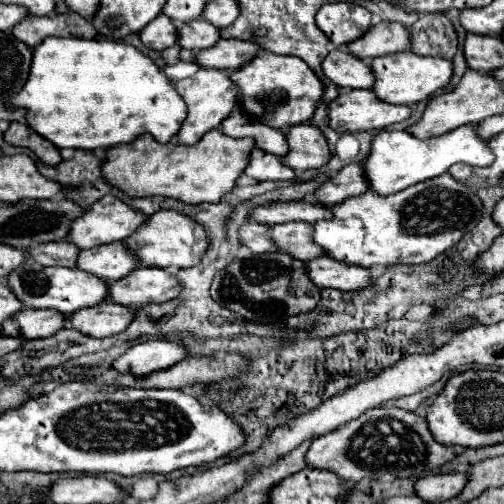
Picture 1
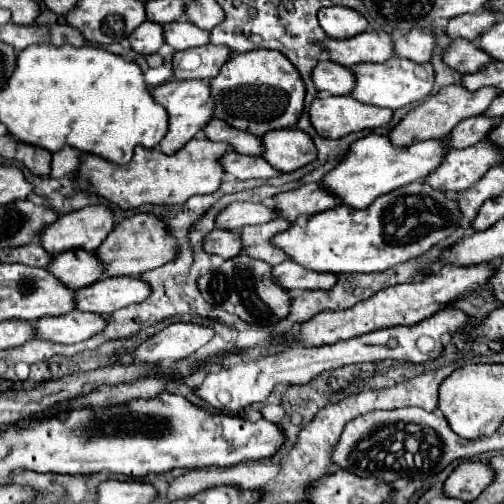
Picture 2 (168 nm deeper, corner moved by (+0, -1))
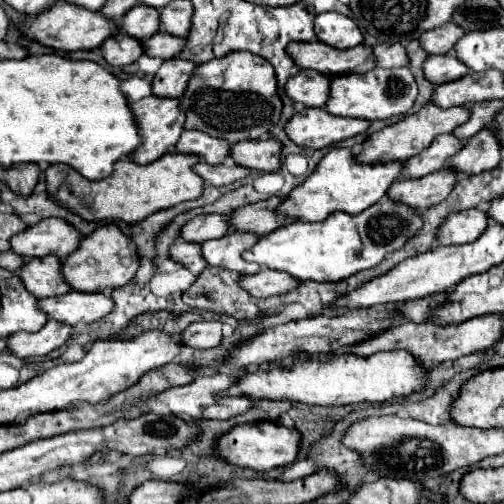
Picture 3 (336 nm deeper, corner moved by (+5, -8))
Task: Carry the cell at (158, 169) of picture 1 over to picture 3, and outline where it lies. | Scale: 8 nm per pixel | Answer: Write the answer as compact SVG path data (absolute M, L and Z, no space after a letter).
M179 152L165 154L147 166L139 166L125 158L115 164L113 176L107 176L99 182L83 178L79 172L73 172L73 168L65 164L51 164L43 174L49 198L59 206L63 208L67 206L67 210L77 212L83 220L87 222L123 220L127 224L135 224L157 210L171 208L179 202L195 200L197 196L201 196L203 180L193 172L193 164L197 162L199 158L195 154L179 154Z

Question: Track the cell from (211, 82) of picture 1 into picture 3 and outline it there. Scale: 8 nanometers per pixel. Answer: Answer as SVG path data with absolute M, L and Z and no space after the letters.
M147 96L147 98L141 98L137 102L131 102L129 106L133 110L133 118L137 122L139 136L141 136L139 148L135 148L135 152L129 158L131 158L131 162L137 162L137 164L151 164L151 162L161 158L167 150L171 150L177 144L177 140L179 140L179 136L183 132L185 114L181 112L179 102L175 98Z

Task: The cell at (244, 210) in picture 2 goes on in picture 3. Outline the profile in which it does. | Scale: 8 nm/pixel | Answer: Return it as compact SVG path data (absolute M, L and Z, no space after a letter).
M207 214L207 216L195 216L193 220L189 220L179 236L187 242L195 242L201 244L205 240L213 240L213 238L221 238L225 236L229 230L229 218L221 216L221 214Z

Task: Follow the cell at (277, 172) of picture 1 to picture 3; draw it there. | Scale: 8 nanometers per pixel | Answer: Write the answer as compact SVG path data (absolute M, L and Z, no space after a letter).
M197 162L193 172L197 172L211 186L227 186L227 184L233 184L235 180L243 180L245 176L249 176L249 170L241 168L237 164L211 166L205 162Z

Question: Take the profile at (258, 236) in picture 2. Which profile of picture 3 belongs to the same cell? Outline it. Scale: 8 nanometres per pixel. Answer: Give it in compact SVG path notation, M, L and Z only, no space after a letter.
M229 232L223 238L203 242L203 258L209 266L233 270L237 274L257 274L259 266L241 258L241 252L249 250L257 242L257 236L249 232Z

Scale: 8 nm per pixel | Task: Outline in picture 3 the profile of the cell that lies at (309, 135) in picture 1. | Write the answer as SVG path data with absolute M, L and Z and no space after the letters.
M273 138L269 140L247 140L231 146L231 158L235 164L251 170L275 172L281 164L281 144Z

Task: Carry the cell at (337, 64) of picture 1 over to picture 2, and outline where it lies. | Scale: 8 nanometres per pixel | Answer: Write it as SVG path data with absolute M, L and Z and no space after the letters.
M318 61L312 71L312 81L318 91L332 95L348 95L350 89L354 89L354 73L334 61Z

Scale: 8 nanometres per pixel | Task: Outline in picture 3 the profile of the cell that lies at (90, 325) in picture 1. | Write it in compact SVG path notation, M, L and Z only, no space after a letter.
M47 320L47 324L39 332L15 332L7 338L7 348L17 358L37 358L45 356L59 346L63 346L73 328L67 324L57 324L57 320Z

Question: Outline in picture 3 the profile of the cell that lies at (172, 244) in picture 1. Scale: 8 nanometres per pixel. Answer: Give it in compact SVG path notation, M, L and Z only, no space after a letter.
M103 224L95 228L89 236L81 238L77 252L63 258L61 264L63 264L63 278L73 290L103 292L105 288L117 288L127 284L139 268L139 258L131 240L123 236L115 224Z

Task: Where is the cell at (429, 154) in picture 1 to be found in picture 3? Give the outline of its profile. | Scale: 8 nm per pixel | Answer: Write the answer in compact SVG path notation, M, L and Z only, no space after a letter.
M333 148L327 152L313 174L295 186L285 200L277 206L277 212L289 220L305 220L305 222L319 222L325 220L333 212L347 212L357 214L367 210L369 206L377 204L383 196L387 196L389 186L399 180L401 162L379 162L379 164L357 164L355 154L349 148Z

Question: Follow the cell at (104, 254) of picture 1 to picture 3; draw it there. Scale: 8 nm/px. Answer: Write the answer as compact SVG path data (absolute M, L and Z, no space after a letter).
M57 256L25 260L23 268L17 270L17 276L25 284L27 292L33 292L33 296L37 298L61 296L71 290L63 280L61 260Z

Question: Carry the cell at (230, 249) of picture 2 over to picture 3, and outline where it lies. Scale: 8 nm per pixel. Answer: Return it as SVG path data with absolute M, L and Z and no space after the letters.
M177 240L169 248L169 256L171 256L173 262L185 266L193 274L199 274L207 266L207 262L201 256L201 244L191 244L191 242Z

